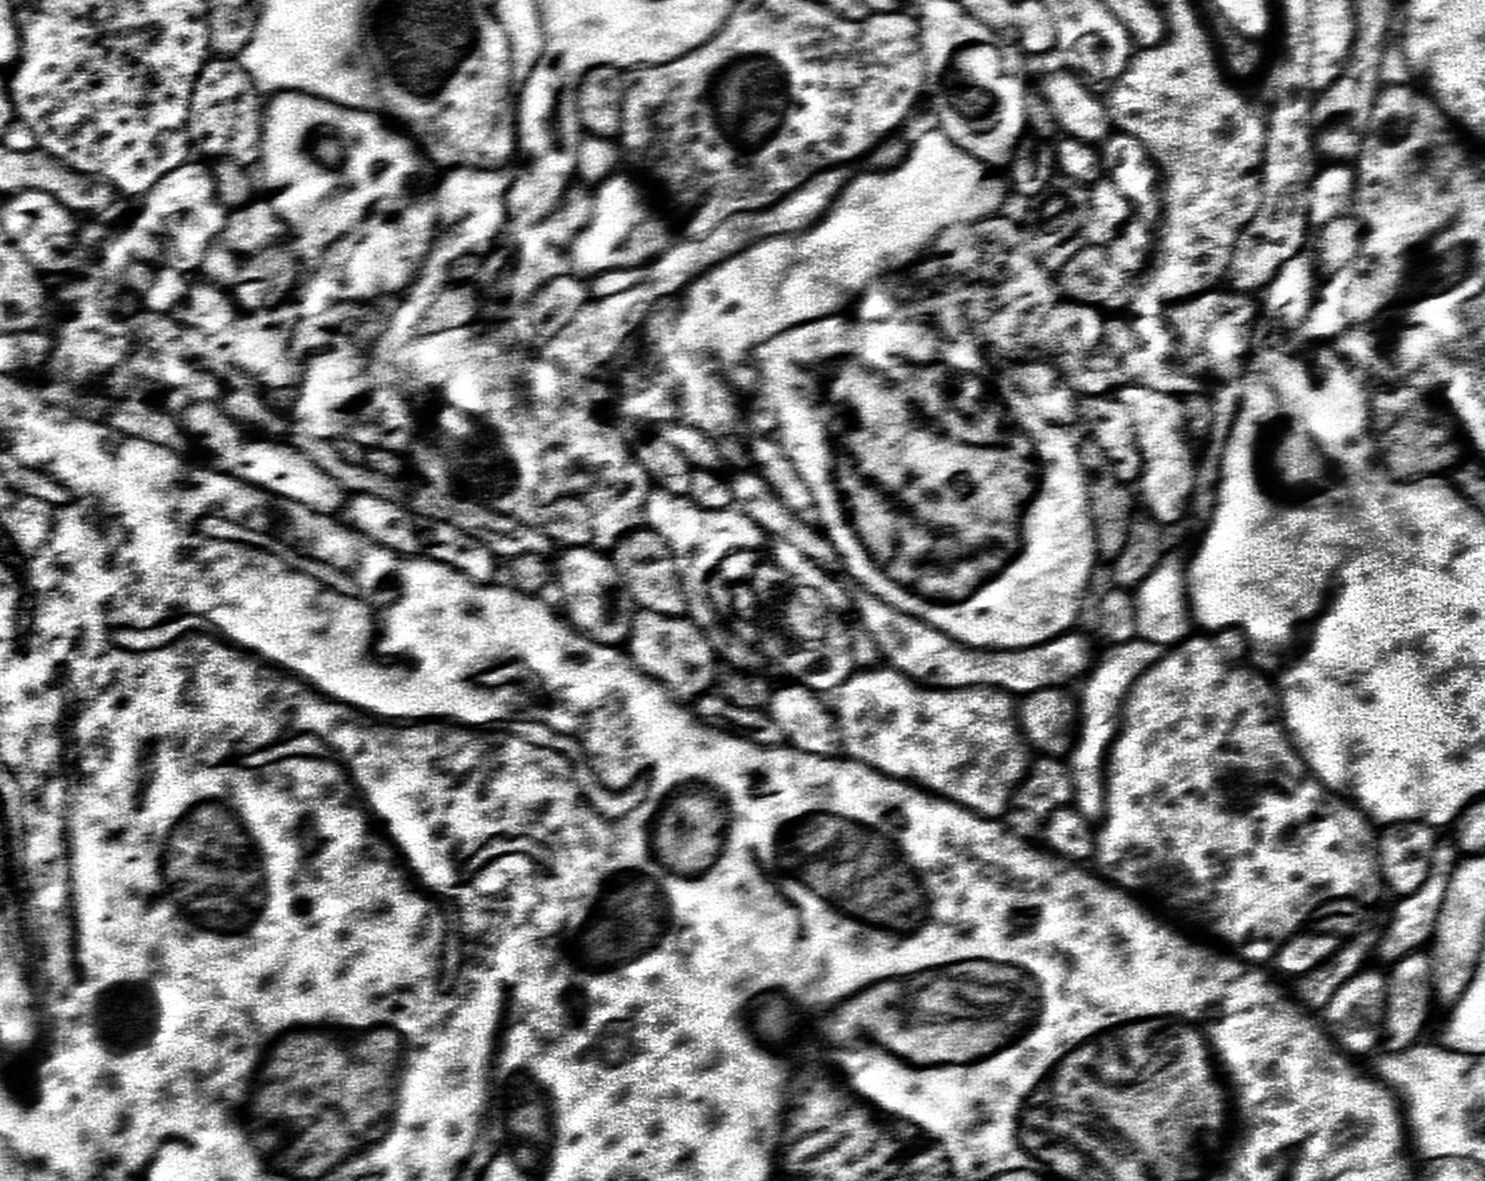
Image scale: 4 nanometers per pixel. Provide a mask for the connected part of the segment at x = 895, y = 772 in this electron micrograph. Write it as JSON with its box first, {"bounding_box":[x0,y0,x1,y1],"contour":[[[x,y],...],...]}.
{"bounding_box":[838,670,1030,818],"contour":[[[895,670],[876,671],[857,671],[857,676],[856,673],[849,675],[839,685],[838,728],[848,739],[847,755],[885,776],[915,782],[921,789],[967,808],[977,816],[1000,818],[1008,803],[1014,800],[1012,787],[1025,779],[1030,764],[1029,745],[1018,723],[1018,708],[1013,697],[1007,692],[982,688],[937,690],[921,686]]]}

